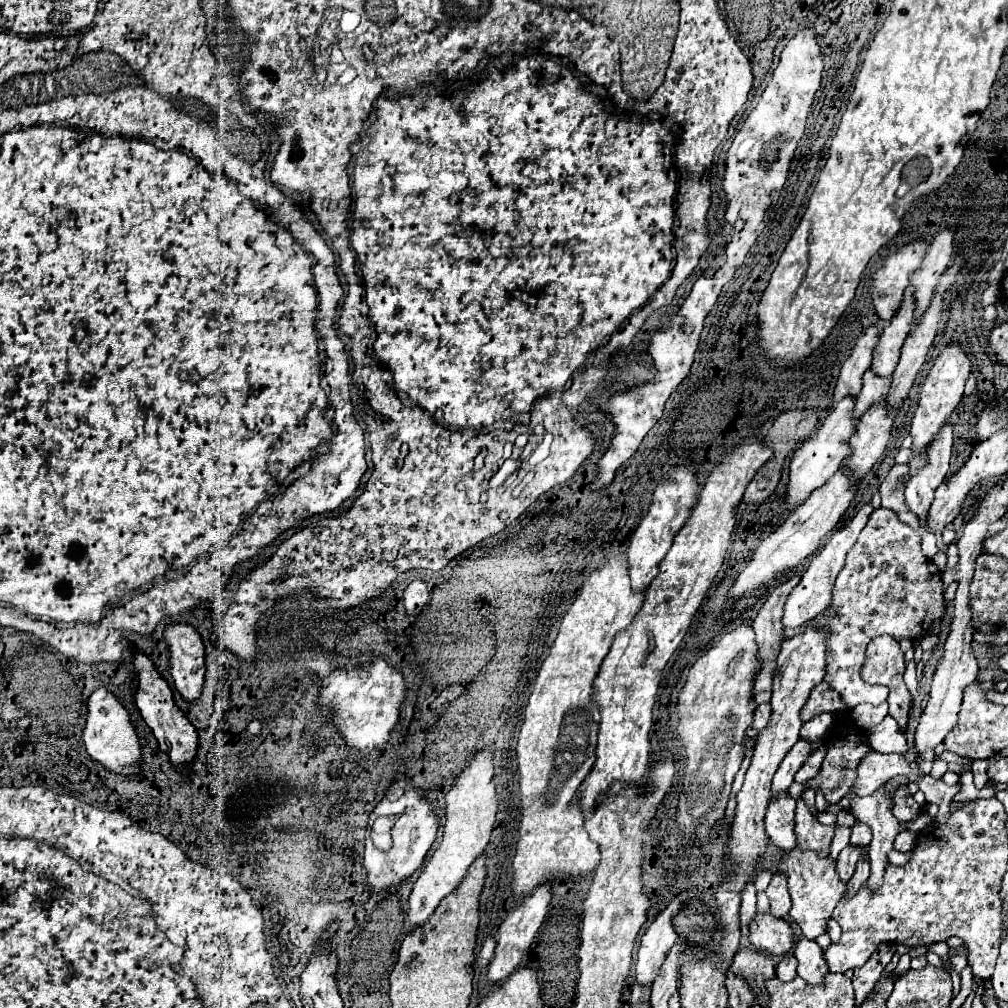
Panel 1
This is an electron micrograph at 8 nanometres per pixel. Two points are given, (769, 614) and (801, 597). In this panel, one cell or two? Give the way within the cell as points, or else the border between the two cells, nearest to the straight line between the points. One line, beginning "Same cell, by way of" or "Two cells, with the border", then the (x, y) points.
Two cells, with the border (784, 630), (781, 624), (784, 607), (788, 595), (792, 594), (796, 585), (800, 582), (801, 575)

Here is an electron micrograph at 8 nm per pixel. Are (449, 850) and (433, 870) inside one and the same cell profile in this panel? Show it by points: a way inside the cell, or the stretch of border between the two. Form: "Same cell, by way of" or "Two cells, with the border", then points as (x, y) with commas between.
Same cell, by way of (442, 862)

